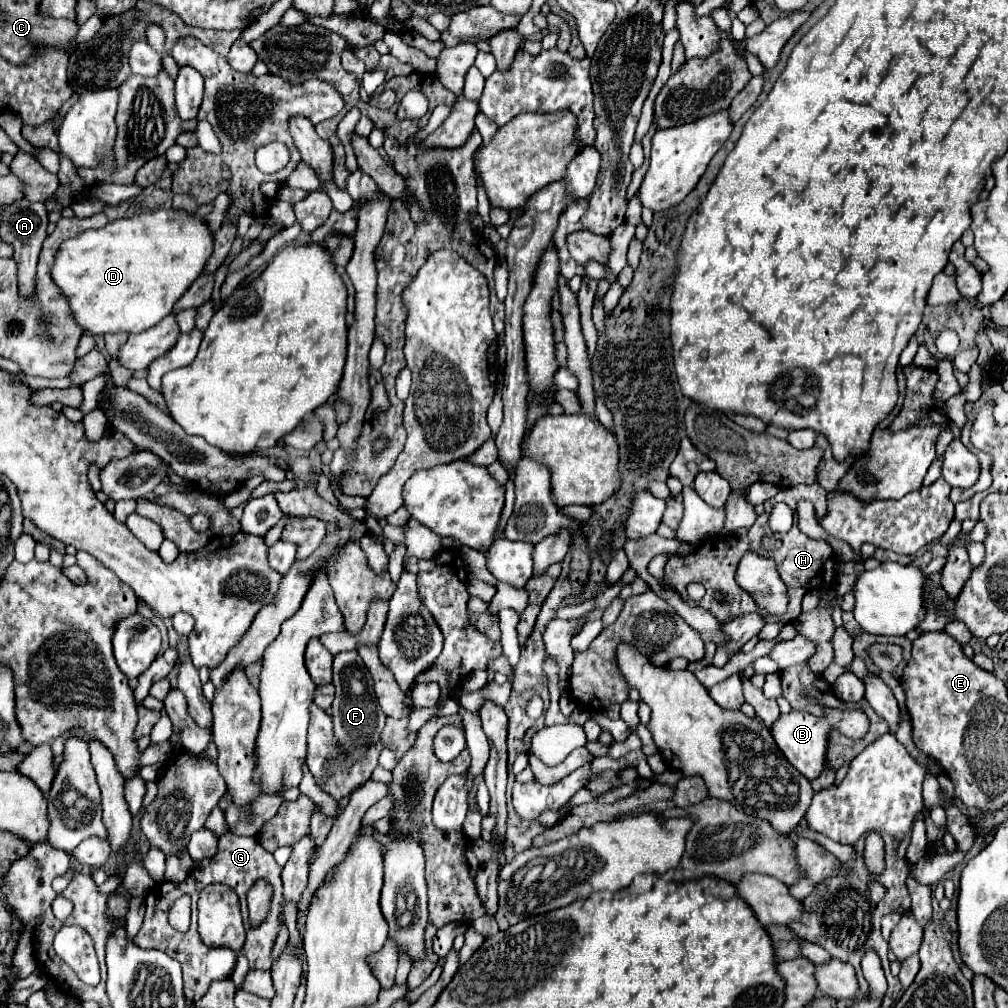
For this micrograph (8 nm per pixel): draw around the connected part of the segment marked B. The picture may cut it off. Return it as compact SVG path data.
M792 710L790 714L780 716L780 720L776 720L776 726L772 726L772 736L774 736L778 748L784 752L788 762L800 774L804 774L810 782L816 780L824 770L830 732L832 732L832 726L826 722L826 718L816 718L814 714L796 712L796 710Z

